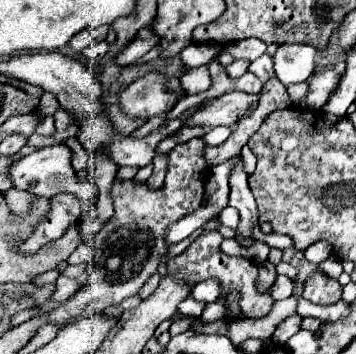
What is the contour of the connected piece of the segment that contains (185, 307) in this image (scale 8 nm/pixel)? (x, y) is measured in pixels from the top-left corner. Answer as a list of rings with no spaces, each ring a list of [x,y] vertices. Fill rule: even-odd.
[[[187,296],[187,298],[185,298],[185,302],[181,302],[181,304],[179,304],[179,312],[181,312],[181,314],[185,314],[185,316],[189,316],[189,318],[201,316],[203,308],[205,308],[205,304],[203,304],[203,302],[197,302],[193,296]]]

